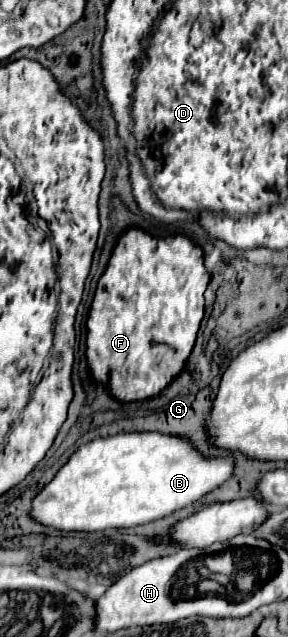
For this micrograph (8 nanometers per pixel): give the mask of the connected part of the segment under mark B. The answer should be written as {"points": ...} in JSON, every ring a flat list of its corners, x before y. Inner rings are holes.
{"points":[[158,432,116,434,80,446,32,500,30,518,62,532,130,528,194,504,232,476,232,458,202,458,186,440]]}

